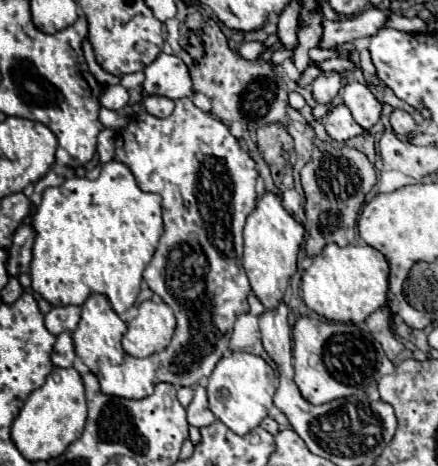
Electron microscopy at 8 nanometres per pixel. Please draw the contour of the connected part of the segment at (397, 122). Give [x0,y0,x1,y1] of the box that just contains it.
[389,108,417,136]

